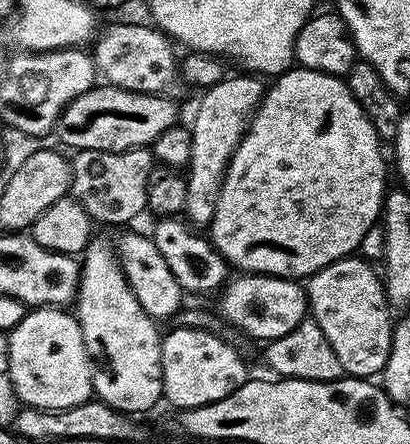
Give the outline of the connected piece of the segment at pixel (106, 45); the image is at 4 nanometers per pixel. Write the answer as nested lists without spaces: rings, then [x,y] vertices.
[[[151,23],[146,24],[111,25],[104,33],[102,30],[94,38],[95,49],[93,48],[91,53],[95,60],[96,72],[106,84],[117,89],[176,96],[175,93],[179,89],[179,57],[175,55],[176,46],[162,29]]]

